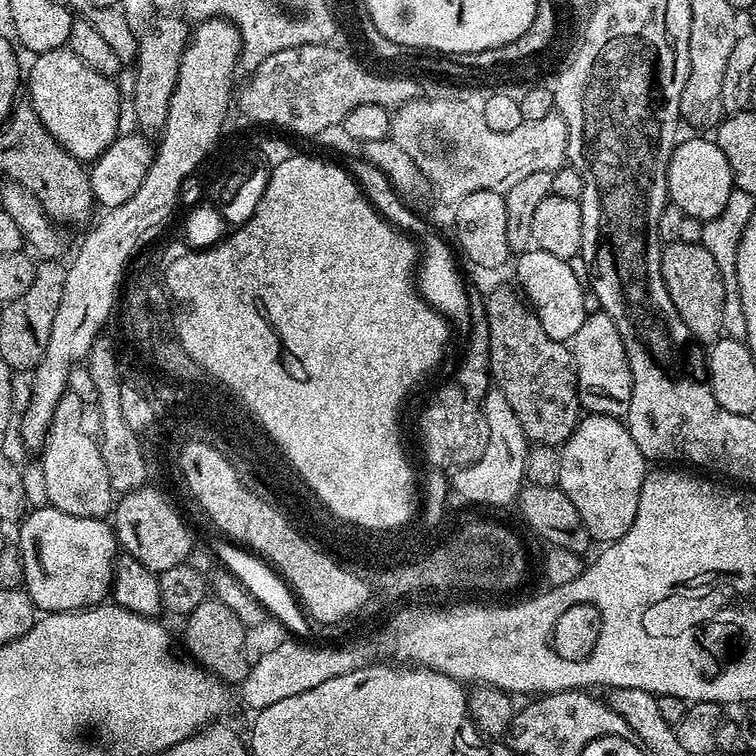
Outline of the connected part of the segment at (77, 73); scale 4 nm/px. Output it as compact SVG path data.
M59 48L41 52L35 57L32 69L26 72L26 92L32 109L38 114L42 126L71 156L81 162L97 160L105 150L115 142L120 128L120 92L116 89L116 80L98 74L75 56L70 50Z

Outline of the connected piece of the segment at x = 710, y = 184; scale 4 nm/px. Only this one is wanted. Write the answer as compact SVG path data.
M700 134L693 136L696 136L693 140L681 139L673 147L672 157L668 163L668 173L666 174L668 199L671 204L678 206L678 210L682 210L685 216L693 216L701 221L713 220L718 218L718 214L722 214L722 209L726 206L726 202L734 195L730 162L726 162L726 154L722 154L722 150L717 146L715 139L708 138L708 140L703 140L700 137L703 135Z

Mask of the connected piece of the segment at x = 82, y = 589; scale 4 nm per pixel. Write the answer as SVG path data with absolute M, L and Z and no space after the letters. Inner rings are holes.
M51 506L36 508L19 521L18 547L24 571L23 589L41 613L78 612L103 604L109 599L112 586L112 569L118 555L116 533L107 519L78 518Z

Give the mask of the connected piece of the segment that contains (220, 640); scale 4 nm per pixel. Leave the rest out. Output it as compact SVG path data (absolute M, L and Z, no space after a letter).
M209 598L191 612L183 621L184 648L195 663L199 664L209 676L228 686L243 684L250 667L248 656L248 636L244 624L227 606L222 606L215 598Z

